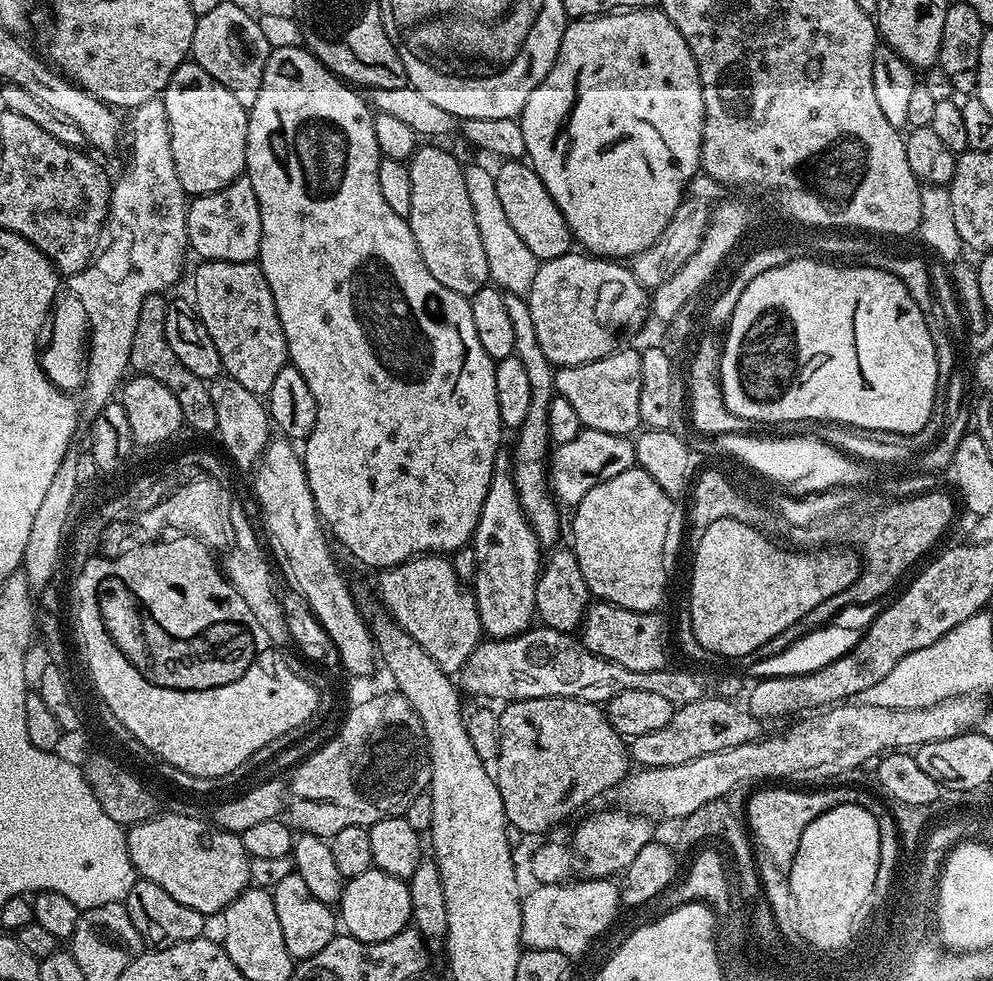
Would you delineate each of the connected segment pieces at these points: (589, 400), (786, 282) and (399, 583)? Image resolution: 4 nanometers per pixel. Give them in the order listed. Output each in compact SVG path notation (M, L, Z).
M623 348L618 352L620 360L605 358L582 366L556 368L556 390L570 402L584 428L631 437L641 427L638 393L642 390L642 358L637 349Z
M820 258L786 261L758 274L758 278L754 278L754 282L742 290L734 306L734 314L728 320L728 337L722 341L724 353L720 363L720 385L730 414L746 418L756 426L763 426L768 420L792 420L792 416L836 416L839 420L852 420L852 424L868 424L868 428L896 428L896 432L912 432L912 428L920 428L920 424L928 420L928 408L932 408L932 384L938 383L935 344L926 338L928 332L922 310L907 292L903 282L886 269L856 264L860 262L852 262L854 264L849 268L823 262Z
M421 554L393 568L383 569L379 576L380 596L388 603L386 608L392 619L400 623L402 630L406 630L406 634L410 634L410 638L414 638L414 642L418 642L418 646L422 646L422 650L426 650L426 654L430 654L444 672L459 673L460 667L480 645L482 629L473 589L454 574L451 559L444 554Z

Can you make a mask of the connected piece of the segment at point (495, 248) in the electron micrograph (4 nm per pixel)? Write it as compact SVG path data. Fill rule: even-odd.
M480 164L464 168L466 194L470 194L470 206L474 209L474 222L482 237L482 250L486 250L486 266L491 283L505 293L513 292L527 297L530 286L534 286L534 274L538 274L541 261L526 247L526 242L514 231L514 226L506 219L502 201L498 199L498 186L493 169L483 168Z

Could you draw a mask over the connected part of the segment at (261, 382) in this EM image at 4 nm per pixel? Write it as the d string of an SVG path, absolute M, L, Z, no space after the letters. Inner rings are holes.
M205 260L197 263L197 265L196 277L192 280L192 292L196 295L196 300L194 299L194 307L197 314L202 318L202 326L206 326L206 330L210 334L210 339L213 340L215 348L218 349L221 369L223 369L227 376L234 378L234 382L242 382L242 386L246 386L246 390L250 390L254 395L261 398L267 397L270 386L274 386L274 377L278 374L278 370L282 370L289 363L289 358L288 347L286 346L286 334L282 330L282 322L278 318L278 310L274 306L274 294L270 294L270 286L262 274L259 263Z

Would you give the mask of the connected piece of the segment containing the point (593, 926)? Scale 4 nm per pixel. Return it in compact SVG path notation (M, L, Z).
M580 878L577 884L564 882L558 884L536 884L533 892L523 897L522 930L520 938L525 949L558 950L564 956L575 958L580 956L595 940L599 941L604 933L616 923L621 915L622 903L620 888L608 878Z

